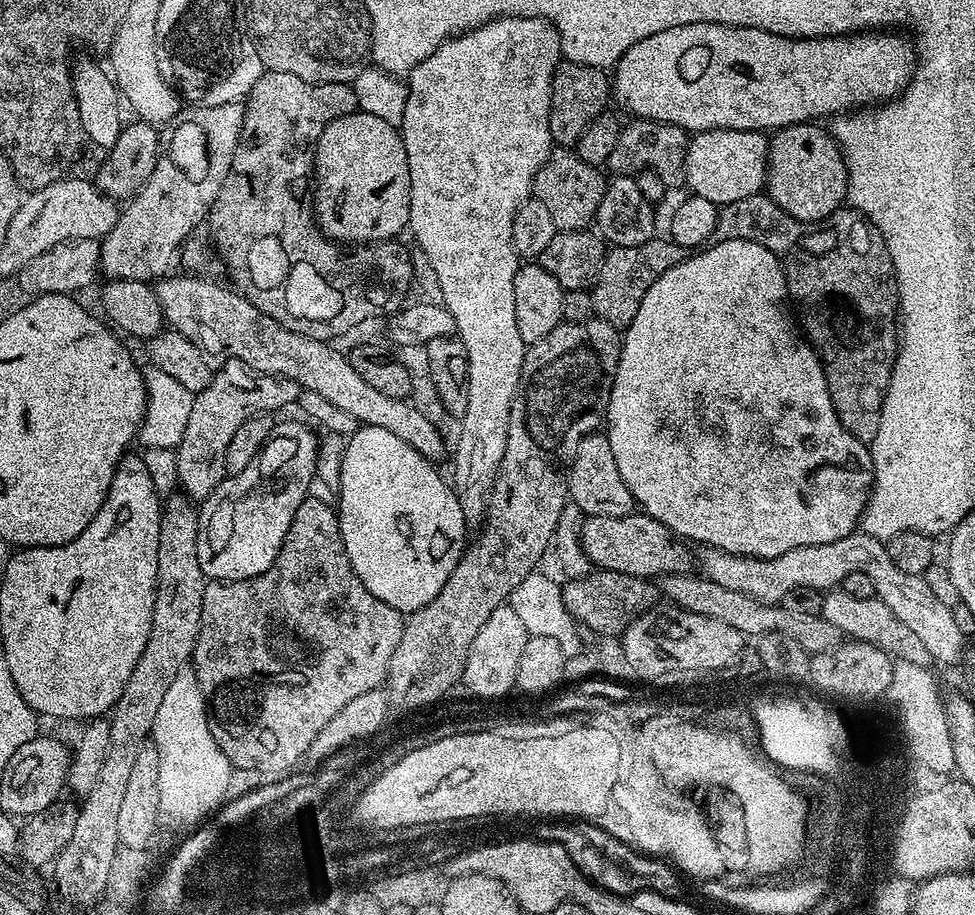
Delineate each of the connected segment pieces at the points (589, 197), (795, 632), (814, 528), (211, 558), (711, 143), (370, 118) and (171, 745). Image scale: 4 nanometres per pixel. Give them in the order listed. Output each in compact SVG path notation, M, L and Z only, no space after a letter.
M556 150L538 170L532 190L535 199L540 200L550 210L556 229L561 232L578 232L587 229L595 221L605 183L605 173L597 165L582 162L582 158L578 158L575 151Z
M692 572L670 574L659 581L658 588L663 595L665 592L672 599L669 601L675 607L682 608L686 612L702 614L706 618L718 618L718 622L734 626L734 630L738 630L745 638L755 638L771 632L785 632L810 654L830 650L842 640L838 626L826 622L826 618L822 615L790 613L780 604L763 604L746 594L738 594L738 590L726 590L726 586L718 586L718 582L709 580L703 574Z
M727 240L713 248L705 247L689 255L678 266L666 270L666 274L662 274L662 278L658 278L658 282L646 290L646 298L642 298L642 306L638 306L634 322L630 322L630 326L622 332L620 361L614 374L606 417L606 435L610 450L614 450L614 462L618 462L618 474L622 474L622 482L626 482L632 491L632 497L643 515L662 522L662 526L685 541L697 540L700 546L717 548L731 556L769 560L798 546L838 542L838 538L846 538L857 531L872 486L872 454L869 445L854 438L854 434L842 426L830 398L820 355L798 331L794 320L792 325L787 310L783 308L784 300L786 304L788 299L784 268L778 258L766 250L766 246L758 246L758 242L753 240Z
M284 420L281 424L279 421L275 425L274 434L268 437L268 441L264 443L262 450L254 458L254 462L250 462L250 466L246 466L246 470L238 470L238 474L234 474L233 476L226 475L220 485L202 501L198 508L200 514L200 521L198 522L198 566L204 568L205 577L209 581L249 580L266 570L270 570L274 558L278 558L278 550L286 538L286 530L290 530L290 522L294 522L294 514L298 514L298 506L302 506L302 502L307 500L310 495L308 487L311 486L312 479L316 476L316 459L319 456L320 444L316 441L315 434L306 425L299 424L296 420Z
M711 128L705 132L695 133L689 139L684 163L684 184L690 188L691 195L701 196L707 201L723 206L738 202L738 198L750 198L765 187L768 174L768 141L764 132L750 130L730 130L729 128Z
M359 110L330 121L316 139L314 195L311 201L316 225L329 240L363 246L379 240L397 239L401 235L399 232L408 228L410 218L410 166L397 125Z
M190 666L182 667L174 674L170 690L162 697L158 736L155 741L158 750L158 794L160 815L172 824L199 825L208 820L229 795L234 769L230 758L222 754L214 734L208 725L208 705L198 686L198 678Z

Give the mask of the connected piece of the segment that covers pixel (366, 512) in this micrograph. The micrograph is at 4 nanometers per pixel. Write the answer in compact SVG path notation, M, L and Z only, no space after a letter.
M366 424L357 427L346 442L344 457L340 460L338 503L346 558L350 558L354 574L362 578L362 586L366 586L374 598L382 598L382 602L394 606L401 614L416 612L426 606L426 602L430 602L442 586L446 586L446 578L450 578L454 566L458 566L464 554L466 523L462 506L451 483L432 469L435 468L433 461L418 454L418 450L402 442L402 438L390 434L390 430Z

